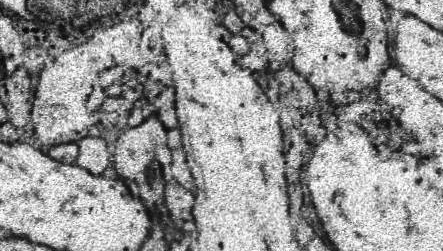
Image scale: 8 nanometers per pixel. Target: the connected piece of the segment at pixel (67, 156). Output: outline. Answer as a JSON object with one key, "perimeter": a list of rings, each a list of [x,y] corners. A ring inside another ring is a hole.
{"perimeter":[[[64,143],[64,145],[56,145],[56,147],[50,147],[48,149],[48,155],[60,163],[74,163],[76,161],[76,155],[78,155],[78,149],[74,143]]]}

